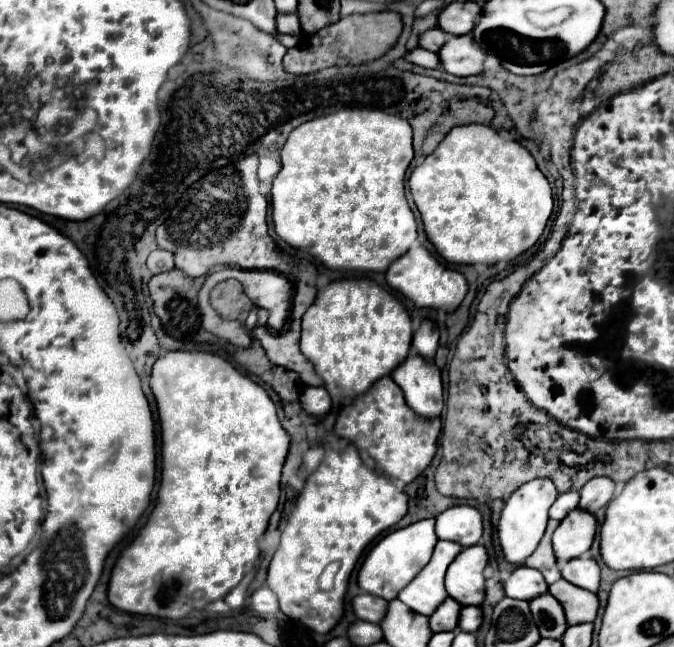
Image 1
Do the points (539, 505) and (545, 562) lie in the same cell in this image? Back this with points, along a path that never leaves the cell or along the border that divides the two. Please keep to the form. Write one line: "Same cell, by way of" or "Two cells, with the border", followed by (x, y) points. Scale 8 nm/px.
Two cells, with the border (525, 566), (526, 559), (540, 546), (540, 541), (544, 538), (549, 518)

